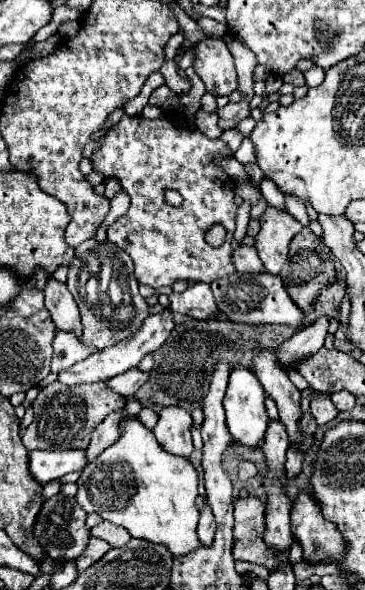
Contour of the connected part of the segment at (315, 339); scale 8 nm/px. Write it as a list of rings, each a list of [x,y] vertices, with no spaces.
[[[320,317],[320,321],[314,321],[312,325],[306,325],[298,329],[290,339],[286,339],[278,349],[278,359],[284,367],[294,365],[296,361],[316,353],[326,339],[330,317]]]

